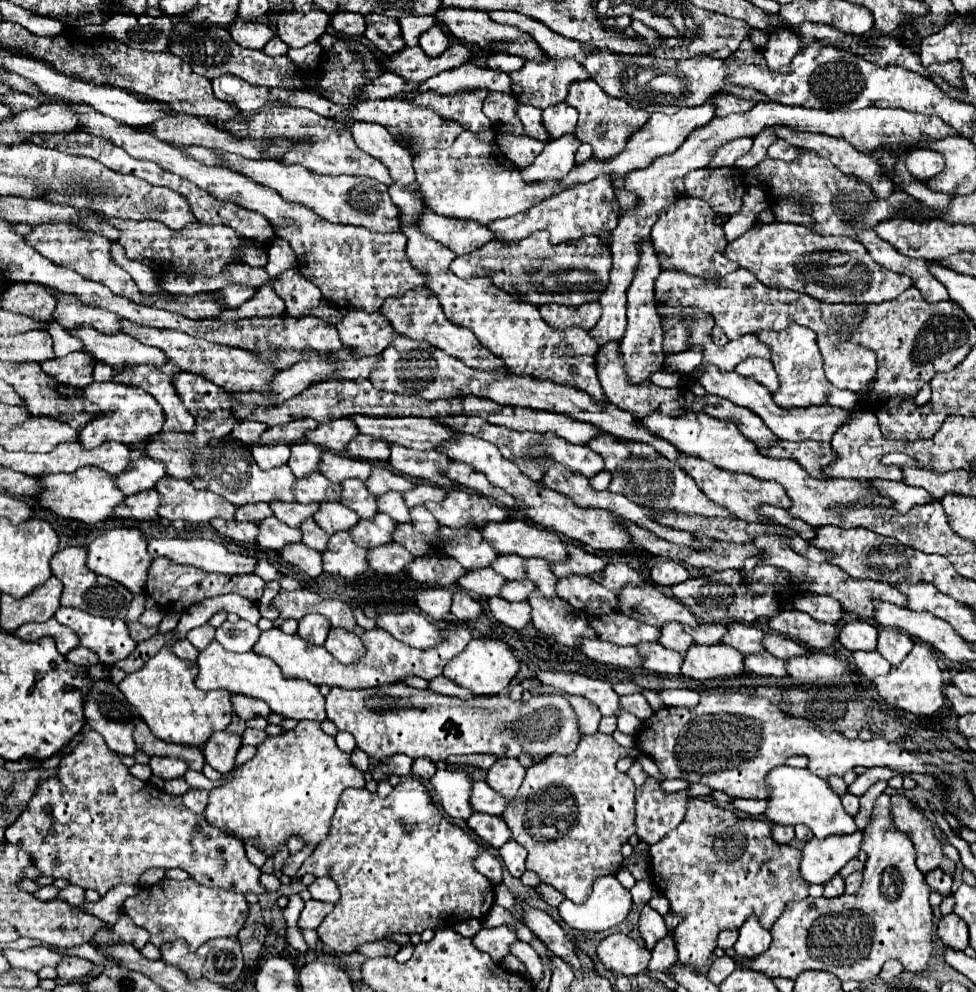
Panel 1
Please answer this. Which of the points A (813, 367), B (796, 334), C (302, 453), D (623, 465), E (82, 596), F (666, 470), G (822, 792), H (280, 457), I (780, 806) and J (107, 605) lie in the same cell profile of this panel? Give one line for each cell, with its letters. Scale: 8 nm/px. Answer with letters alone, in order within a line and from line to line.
A B
C
D F
E J
G I
H

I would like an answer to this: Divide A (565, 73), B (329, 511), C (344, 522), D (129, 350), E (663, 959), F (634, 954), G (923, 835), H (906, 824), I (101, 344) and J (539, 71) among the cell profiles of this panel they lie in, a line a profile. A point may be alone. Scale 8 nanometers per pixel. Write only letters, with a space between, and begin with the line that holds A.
A J
B C
D I
E
F
G H

